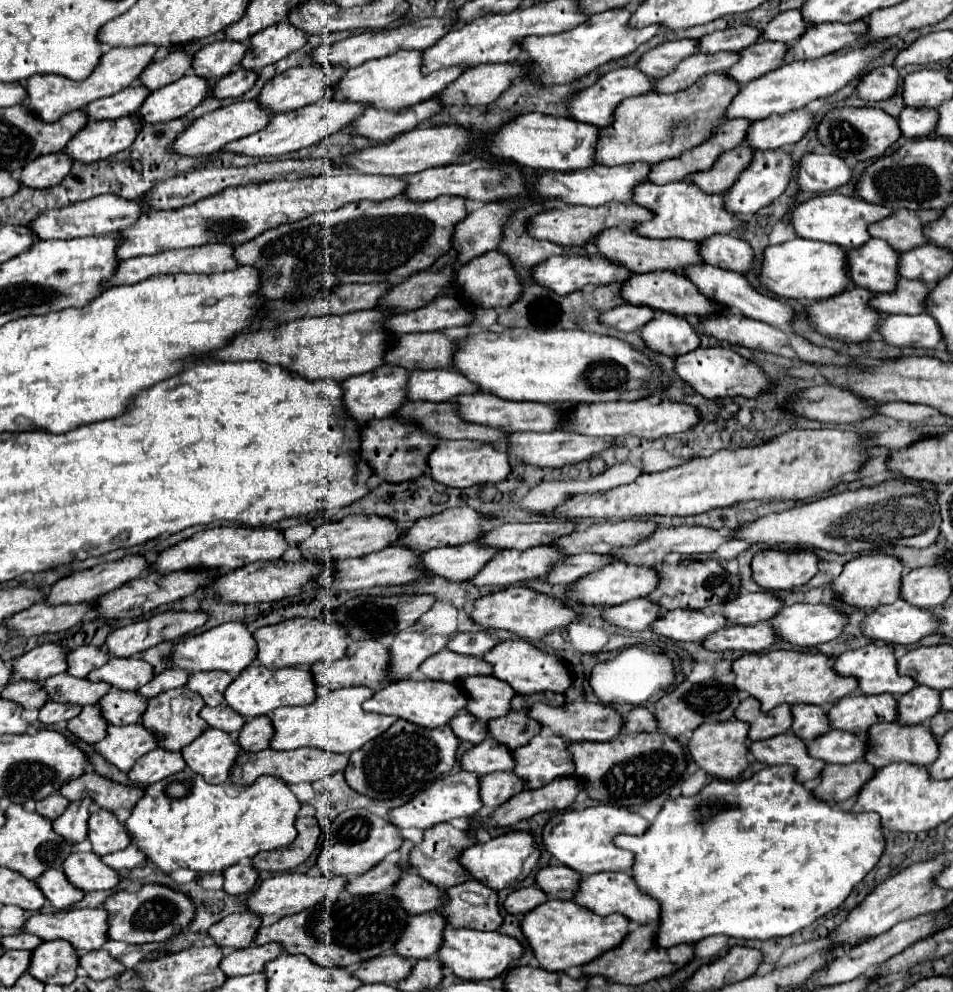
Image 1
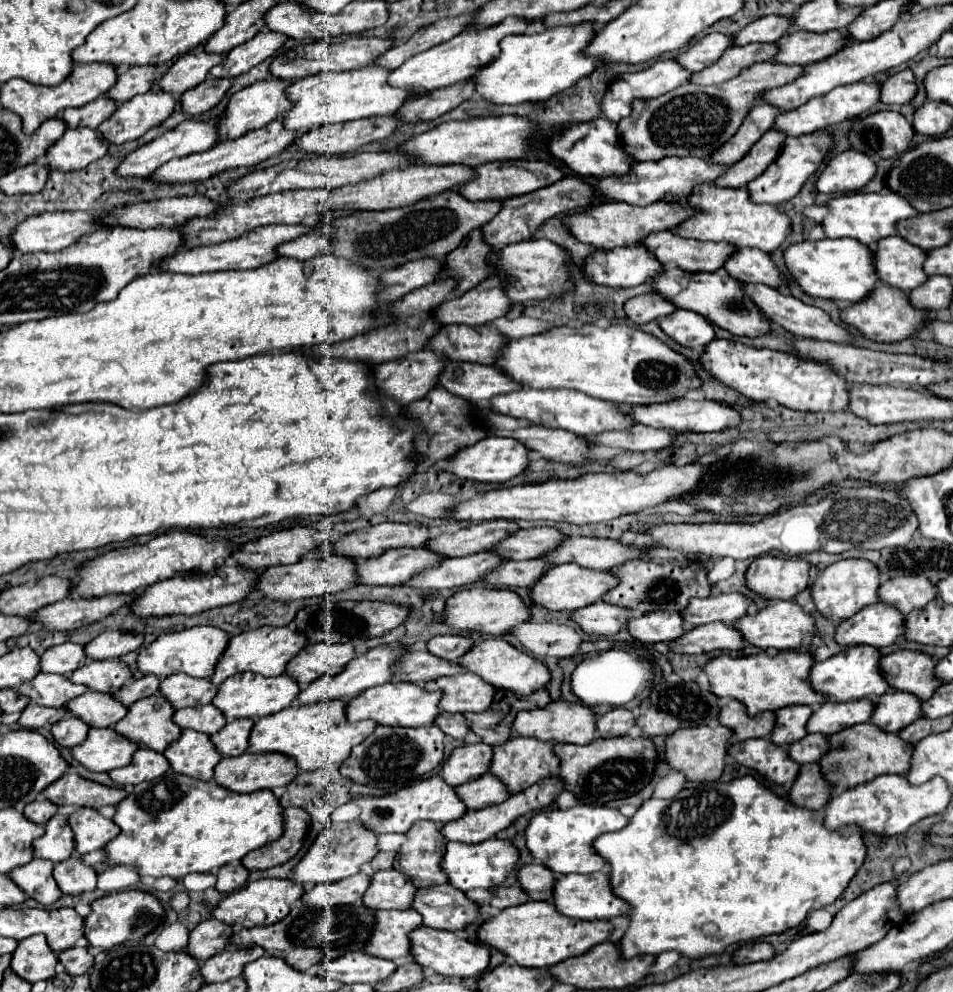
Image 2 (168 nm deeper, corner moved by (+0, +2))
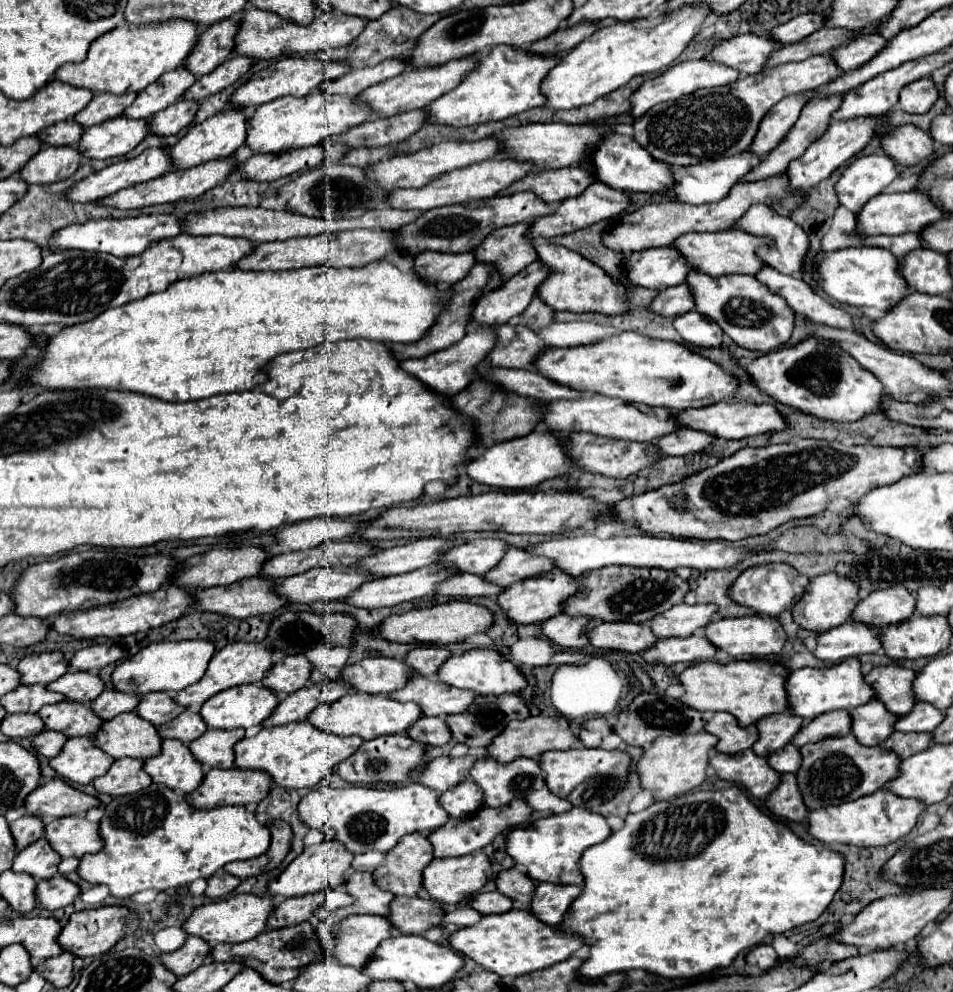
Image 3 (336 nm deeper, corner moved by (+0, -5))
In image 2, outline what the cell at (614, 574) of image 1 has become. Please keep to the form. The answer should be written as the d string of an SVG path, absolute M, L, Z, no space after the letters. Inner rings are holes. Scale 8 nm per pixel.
M560 564L550 570L550 574L542 576L542 582L538 586L530 586L528 594L534 604L544 606L546 610L578 610L584 608L592 602L602 600L602 596L618 584L618 578L614 578L610 572L598 572L598 570L588 570L578 564Z

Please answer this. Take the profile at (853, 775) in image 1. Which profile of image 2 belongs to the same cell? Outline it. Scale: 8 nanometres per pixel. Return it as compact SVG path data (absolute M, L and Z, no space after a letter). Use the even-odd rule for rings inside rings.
M804 764L788 792L788 798L802 808L822 810L832 796L832 786L820 776L820 766Z

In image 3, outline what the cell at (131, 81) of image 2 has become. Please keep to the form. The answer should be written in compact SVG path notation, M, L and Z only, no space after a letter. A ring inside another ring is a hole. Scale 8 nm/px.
M96 93L94 99L90 101L90 105L86 109L82 109L80 113L76 113L76 121L82 123L84 127L92 127L92 125L100 125L112 117L118 117L124 113L126 107L132 105L132 101L136 99L136 93L122 93L122 95L114 95L114 93Z

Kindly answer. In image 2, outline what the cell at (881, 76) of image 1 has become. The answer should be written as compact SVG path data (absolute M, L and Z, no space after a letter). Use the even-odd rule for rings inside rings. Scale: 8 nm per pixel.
M902 70L890 76L882 84L882 102L884 104L908 104L918 94L916 76L912 70Z

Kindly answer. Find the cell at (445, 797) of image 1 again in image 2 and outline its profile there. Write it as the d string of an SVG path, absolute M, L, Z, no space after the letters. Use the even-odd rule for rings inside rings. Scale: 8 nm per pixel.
M440 776L416 780L414 784L386 796L354 796L352 802L360 808L358 822L368 830L372 830L374 834L386 834L386 832L404 834L418 820L432 820L436 824L446 824L460 818L466 812L466 806L462 804L454 788L442 782Z

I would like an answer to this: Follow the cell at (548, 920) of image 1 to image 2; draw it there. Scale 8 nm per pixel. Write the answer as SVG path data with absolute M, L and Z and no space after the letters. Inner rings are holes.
M524 902L520 906L512 906L502 910L498 916L486 920L476 938L480 944L496 948L504 956L512 958L518 966L524 968L548 968L566 958L580 956L588 952L592 946L608 940L612 932L612 924L606 920L576 920L562 916L554 910L550 902Z

